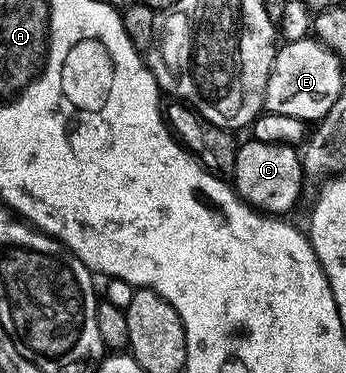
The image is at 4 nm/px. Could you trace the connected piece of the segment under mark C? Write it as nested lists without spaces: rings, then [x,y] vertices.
[[[254,137],[248,143],[237,146],[237,165],[233,176],[236,195],[255,210],[270,213],[276,217],[286,216],[286,211],[295,207],[303,191],[305,164],[300,152],[289,143],[270,143]]]

